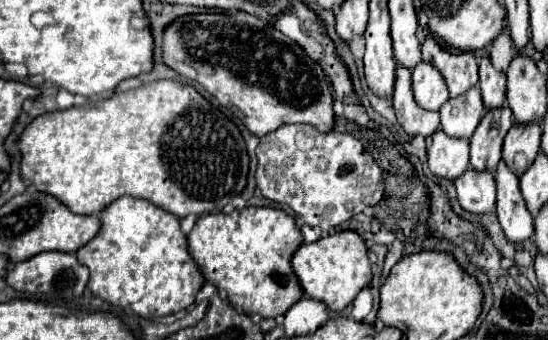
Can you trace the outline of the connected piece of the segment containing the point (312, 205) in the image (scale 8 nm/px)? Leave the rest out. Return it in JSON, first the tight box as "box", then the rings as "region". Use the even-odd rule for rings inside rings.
{"box":[257,125,385,233],"region":[[[285,125],[261,137],[257,147],[257,189],[263,197],[287,203],[307,225],[329,233],[353,213],[377,205],[385,193],[381,167],[349,133],[319,133],[311,125]]]}

